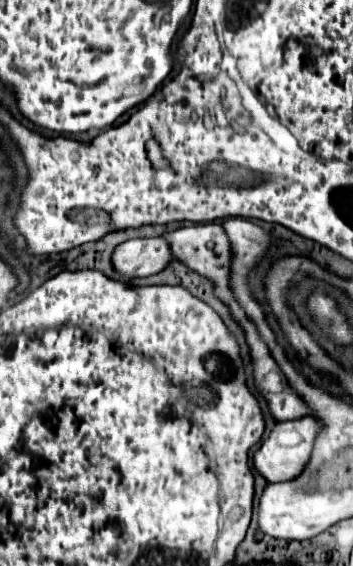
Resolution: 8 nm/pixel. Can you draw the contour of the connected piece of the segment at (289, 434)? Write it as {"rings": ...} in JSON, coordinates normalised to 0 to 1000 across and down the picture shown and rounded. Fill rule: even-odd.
{"rings":[[[864,735],[853,742],[785,746],[785,753],[768,760],[762,774],[745,781],[745,788],[728,795],[728,802],[717,809],[722,827],[756,845],[756,852],[807,852],[807,848],[841,845],[864,830],[864,820],[875,820],[887,777],[892,777],[898,763],[909,763],[909,756],[915,756],[909,742],[892,742],[887,735]]]}

